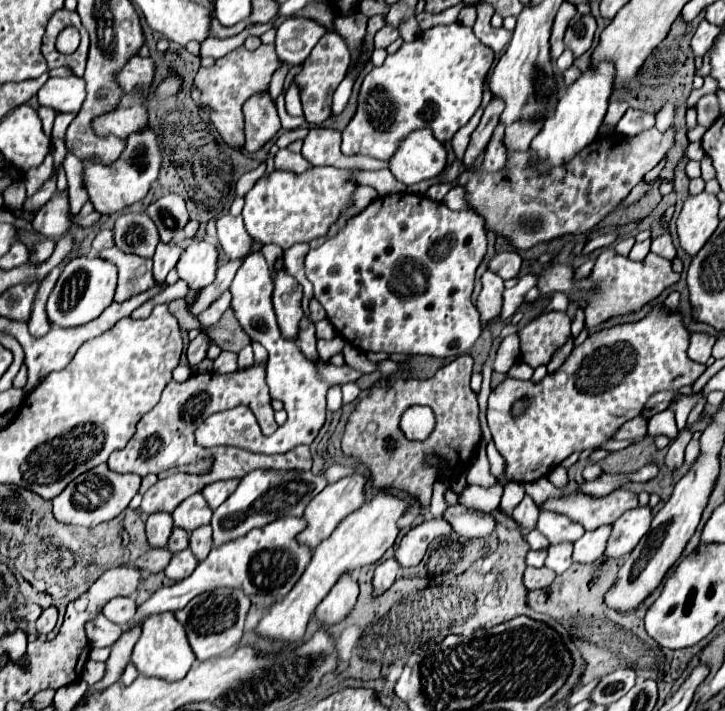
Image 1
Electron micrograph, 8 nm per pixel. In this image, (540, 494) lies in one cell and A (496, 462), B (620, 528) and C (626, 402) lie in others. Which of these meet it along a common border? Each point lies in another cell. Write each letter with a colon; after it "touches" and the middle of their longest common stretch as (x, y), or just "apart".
A: apart
B: apart
C: touches (536, 478)

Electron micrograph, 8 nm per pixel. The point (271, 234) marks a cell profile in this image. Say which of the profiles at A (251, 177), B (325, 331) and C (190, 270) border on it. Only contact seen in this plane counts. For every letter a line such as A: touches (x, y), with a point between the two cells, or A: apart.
A: touches (253, 186)
B: apart
C: apart

